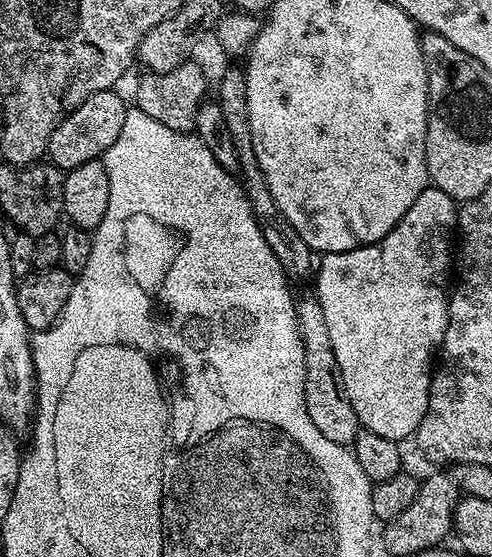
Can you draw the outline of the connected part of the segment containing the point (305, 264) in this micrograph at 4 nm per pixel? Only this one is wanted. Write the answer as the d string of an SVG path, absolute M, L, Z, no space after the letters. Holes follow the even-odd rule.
M242 68L227 69L219 81L217 100L222 113L225 114L225 123L229 127L229 135L233 135L233 144L237 146L239 173L241 174L241 188L246 204L251 206L253 215L257 219L257 227L261 227L261 235L265 235L265 243L277 255L277 263L287 272L288 278L310 278L313 273L313 251L301 235L297 235L297 227L285 219L281 207L273 200L273 191L269 191L269 183L265 183L265 175L259 170L257 155L253 151L253 139L249 131L249 95L247 94L247 74ZM312 257L312 261L311 261Z

